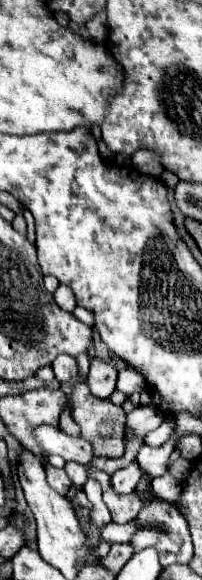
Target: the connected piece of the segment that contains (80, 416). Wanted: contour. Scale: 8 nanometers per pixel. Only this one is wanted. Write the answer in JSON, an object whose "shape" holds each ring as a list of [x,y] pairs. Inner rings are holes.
{"shape":[[[78,382],[70,394],[70,414],[74,422],[82,428],[82,438],[86,438],[96,456],[106,456],[106,458],[120,458],[124,454],[124,424],[126,424],[126,414],[122,408],[114,406],[110,400],[100,400],[90,394],[90,388],[86,382]]]}

